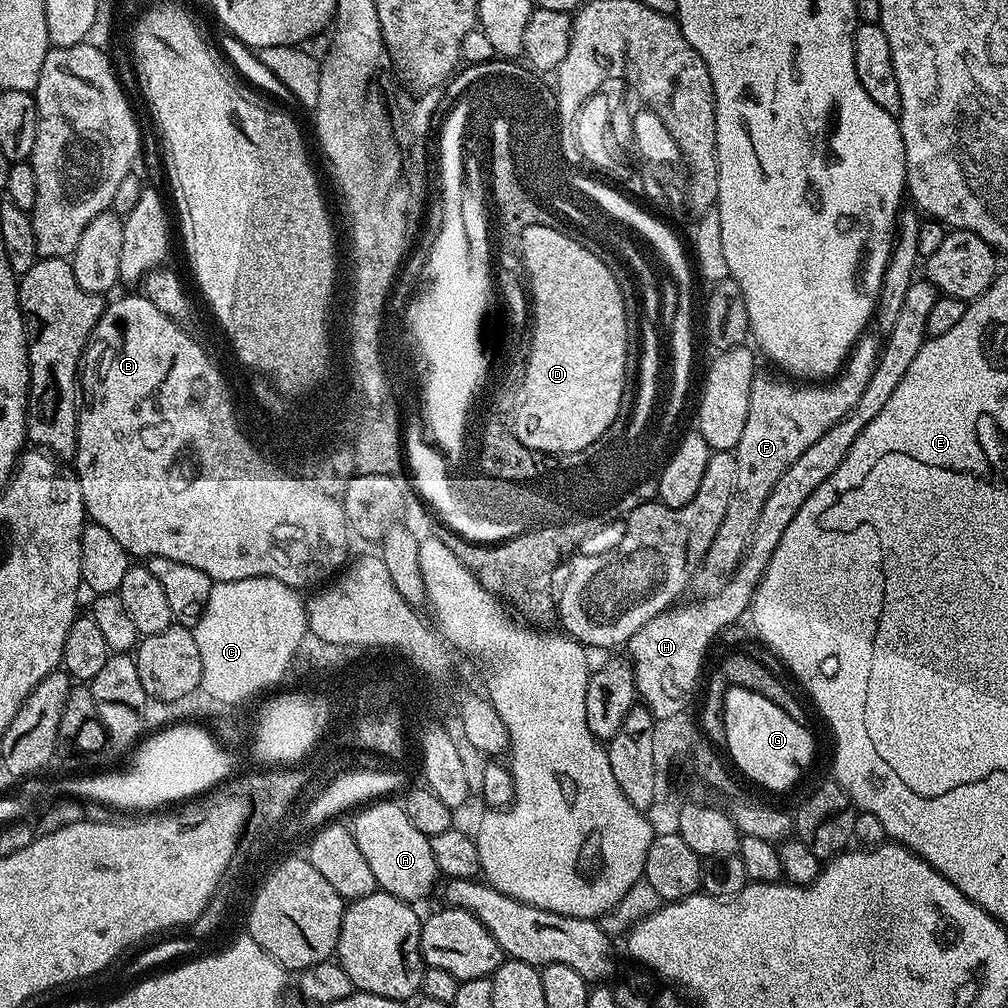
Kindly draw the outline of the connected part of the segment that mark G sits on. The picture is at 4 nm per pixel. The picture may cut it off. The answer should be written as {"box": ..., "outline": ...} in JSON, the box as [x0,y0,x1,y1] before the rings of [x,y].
{"box":[724,687,816,792],"outline":[[[729,687],[724,695],[725,742],[727,759],[736,763],[735,771],[753,780],[760,788],[784,792],[800,780],[800,775],[812,764],[816,744],[807,723],[800,723],[762,697],[754,688]]]}

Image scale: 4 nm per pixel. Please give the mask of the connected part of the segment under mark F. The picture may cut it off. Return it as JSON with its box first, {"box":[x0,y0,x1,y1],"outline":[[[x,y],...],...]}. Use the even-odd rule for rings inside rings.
{"box":[691,335,882,597],"outline":[[[879,335],[876,336],[861,336],[853,346],[847,364],[837,376],[827,382],[793,382],[775,371],[757,371],[750,386],[750,410],[746,414],[746,427],[743,428],[742,438],[738,438],[734,449],[738,462],[738,482],[734,482],[734,494],[730,498],[730,506],[726,506],[722,526],[718,526],[718,534],[714,534],[710,550],[706,550],[706,558],[692,577],[691,587],[697,588],[701,597],[710,596],[721,588],[740,565],[740,559],[744,557],[752,541],[754,526],[758,526],[758,514],[762,514],[762,506],[766,506],[766,498],[770,498],[770,490],[774,490],[774,482],[778,482],[778,478],[782,478],[782,474],[786,474],[786,470],[794,462],[798,462],[798,457],[813,442],[818,442],[822,434],[826,434],[826,430],[830,430],[839,420],[849,416],[854,406],[858,406],[858,398],[866,394],[866,382],[870,382],[870,374],[874,374],[880,357],[882,340]]]}

